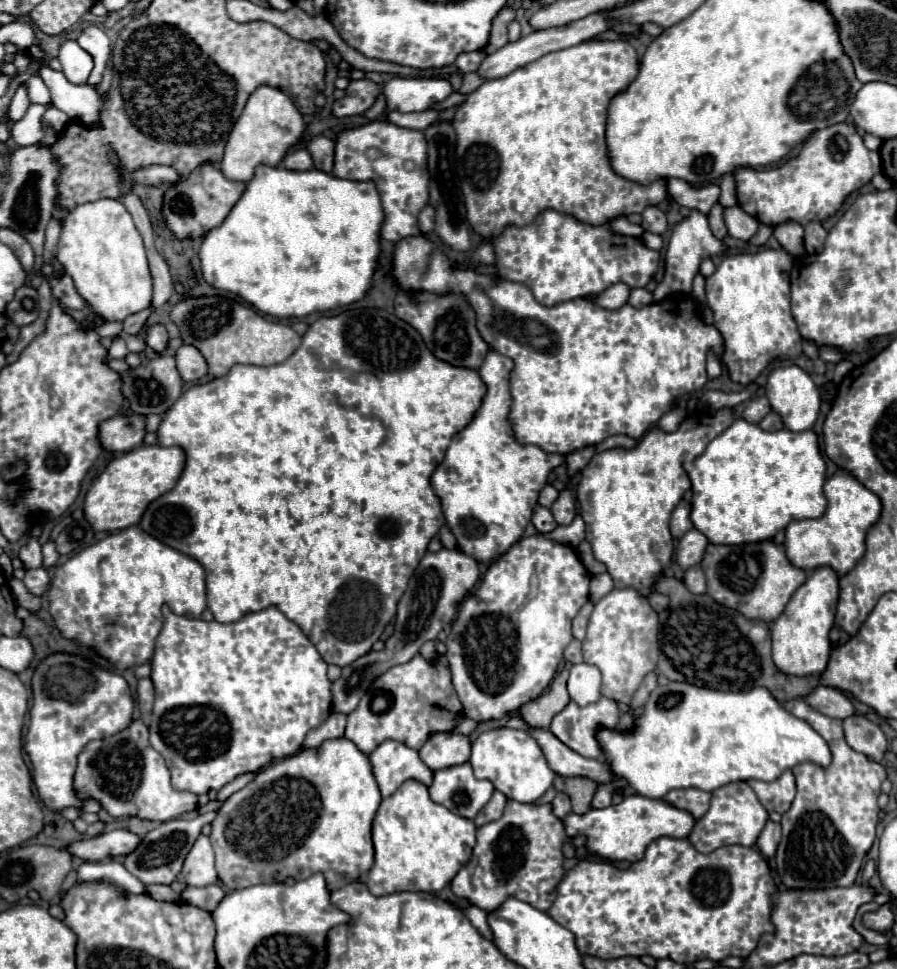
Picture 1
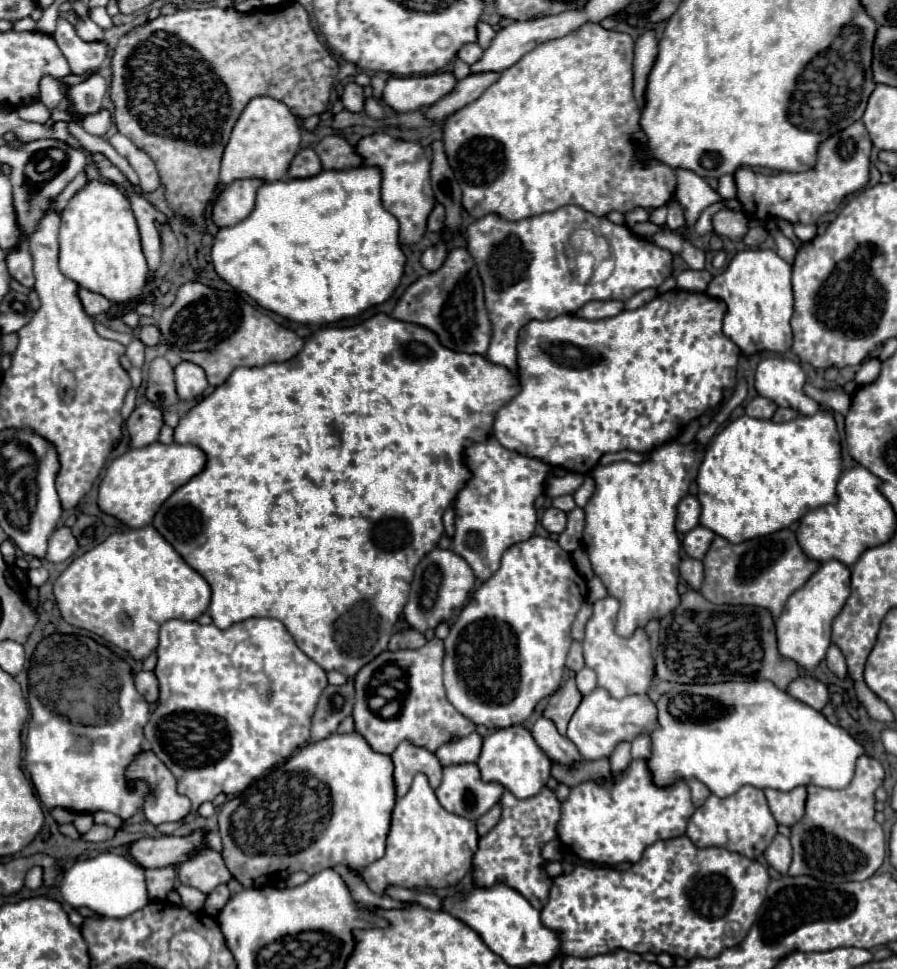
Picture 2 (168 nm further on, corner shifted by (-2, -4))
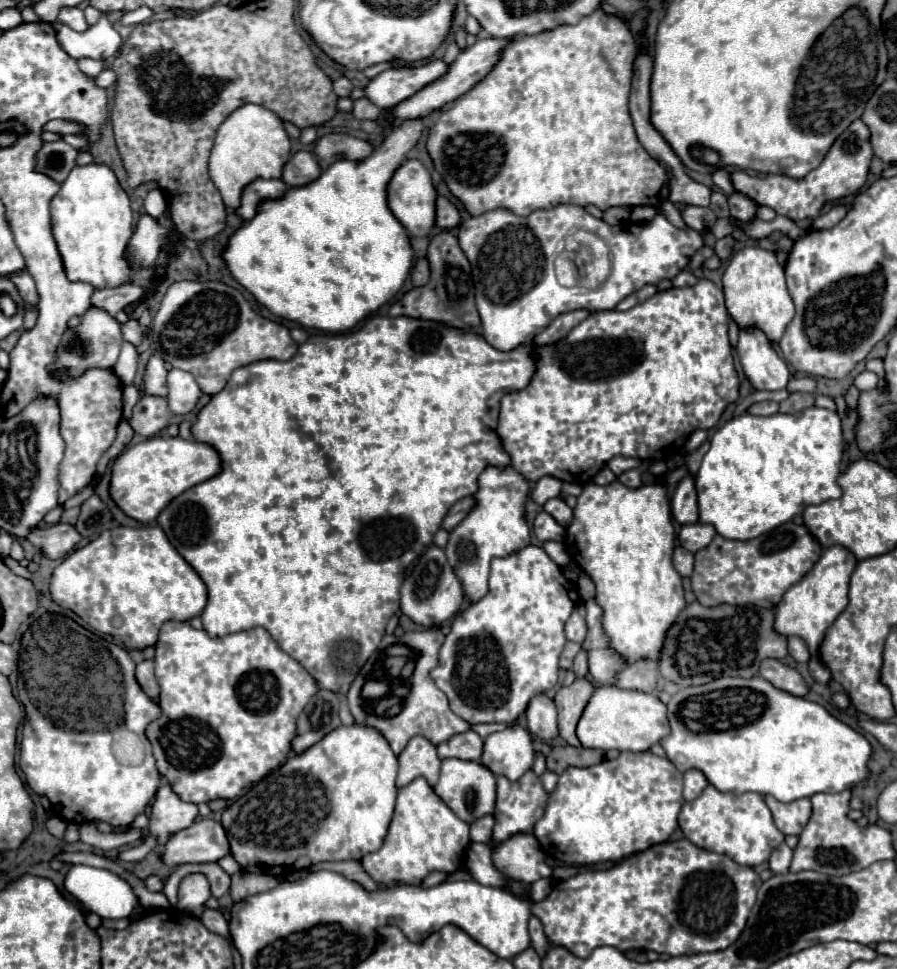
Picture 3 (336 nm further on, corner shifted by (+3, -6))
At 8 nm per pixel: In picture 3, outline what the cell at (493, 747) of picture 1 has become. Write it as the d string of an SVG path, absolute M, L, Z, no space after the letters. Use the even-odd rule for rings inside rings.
M512 725L504 731L488 735L484 741L484 755L480 761L494 775L504 775L512 781L520 779L524 771L532 769L534 761L530 733L520 725Z

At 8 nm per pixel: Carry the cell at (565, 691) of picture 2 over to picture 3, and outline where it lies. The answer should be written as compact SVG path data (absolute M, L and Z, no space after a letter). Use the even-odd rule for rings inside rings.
M576 679L570 687L560 687L554 697L558 709L558 733L562 739L566 739L568 745L580 747L580 741L576 737L576 725L594 689L596 687L588 679Z

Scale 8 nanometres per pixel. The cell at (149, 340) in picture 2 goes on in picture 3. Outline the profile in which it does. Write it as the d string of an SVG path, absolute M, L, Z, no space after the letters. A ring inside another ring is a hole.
M128 319L122 325L122 337L124 337L124 341L128 341L132 345L138 345L142 341L142 329L140 329L136 319Z

